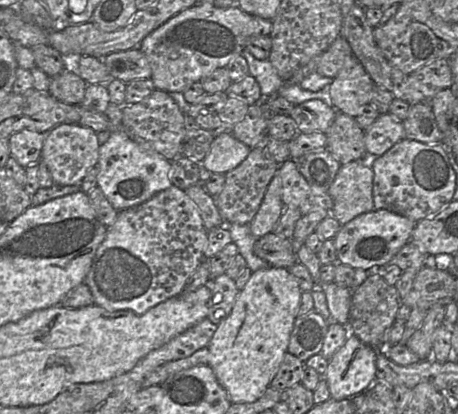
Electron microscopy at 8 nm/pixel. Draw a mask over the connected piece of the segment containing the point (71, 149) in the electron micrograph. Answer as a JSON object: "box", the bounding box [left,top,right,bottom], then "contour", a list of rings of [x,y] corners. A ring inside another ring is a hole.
{"box":[41,124,100,184],"contour":[[[60,124],[45,134],[41,161],[48,167],[54,184],[81,184],[89,169],[97,165],[100,146],[97,132],[93,129],[80,124]]]}

